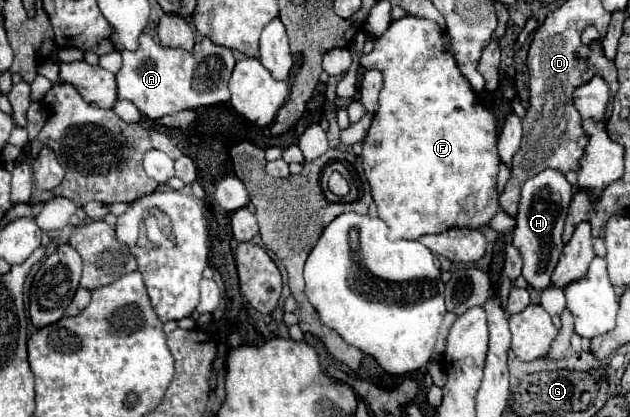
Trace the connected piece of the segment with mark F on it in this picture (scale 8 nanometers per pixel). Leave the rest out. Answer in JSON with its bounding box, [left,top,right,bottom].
[362,17,500,239]

